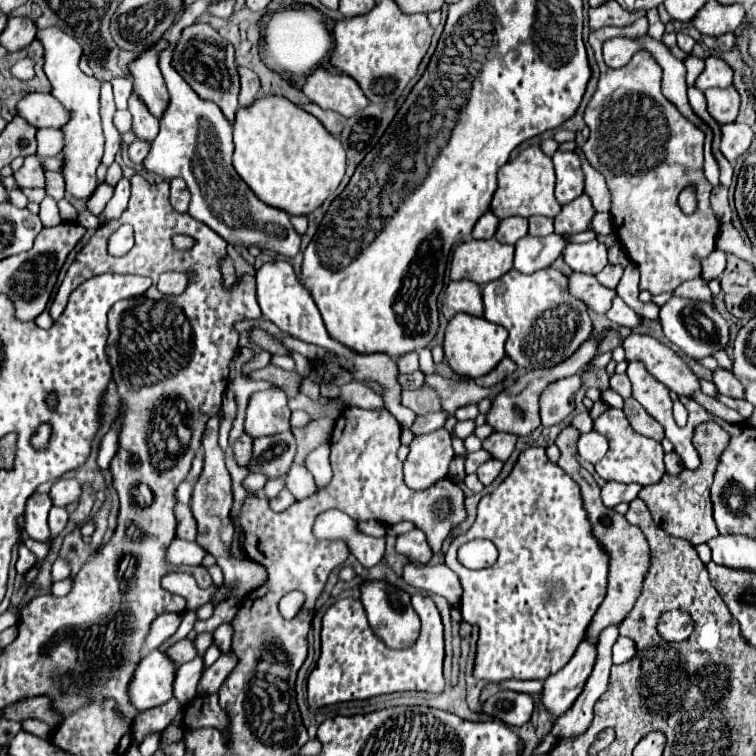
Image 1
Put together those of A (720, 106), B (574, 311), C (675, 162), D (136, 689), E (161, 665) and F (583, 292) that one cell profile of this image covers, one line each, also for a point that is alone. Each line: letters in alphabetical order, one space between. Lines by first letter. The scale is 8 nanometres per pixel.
A
B
C
D E
F

